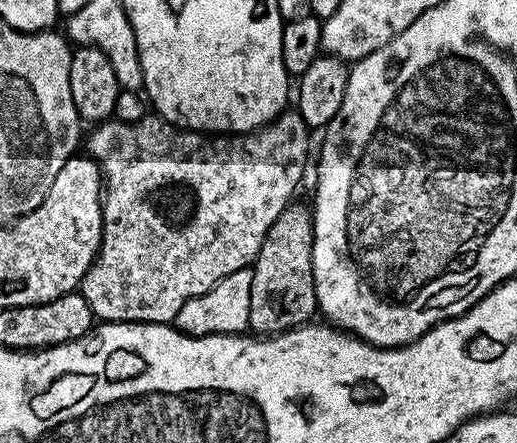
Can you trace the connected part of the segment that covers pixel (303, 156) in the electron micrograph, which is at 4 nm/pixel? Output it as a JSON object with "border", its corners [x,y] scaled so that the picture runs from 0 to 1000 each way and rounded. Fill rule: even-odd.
{"border":[[[547,251],[530,271],[493,291],[489,300],[458,305],[400,307],[373,291],[346,291],[331,273],[319,273],[304,260],[284,260],[263,278],[240,278],[219,269],[180,284],[174,300],[172,352],[190,366],[191,381],[201,393],[201,433],[197,438],[197,546],[190,560],[190,578],[170,603],[155,646],[159,673],[178,693],[184,718],[191,727],[273,725],[284,734],[317,734],[335,727],[338,711],[356,693],[364,675],[379,666],[395,666],[426,630],[449,621],[449,612],[464,612],[489,600],[499,580],[503,558],[518,530],[518,512],[542,494],[542,476],[571,451],[569,433],[592,391],[592,361],[602,361],[600,307],[603,293],[588,278],[588,269],[573,251]]]}

